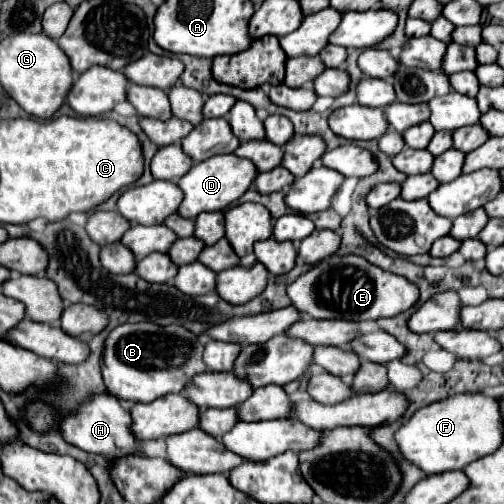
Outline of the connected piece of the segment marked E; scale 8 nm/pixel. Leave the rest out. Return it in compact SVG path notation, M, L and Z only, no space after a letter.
M330 256L292 282L288 296L292 304L310 318L380 320L412 308L420 298L420 290L404 276L386 272L360 256Z

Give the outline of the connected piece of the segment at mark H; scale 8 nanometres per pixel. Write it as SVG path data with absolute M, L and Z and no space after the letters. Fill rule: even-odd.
M112 394L94 396L92 400L88 400L88 404L80 406L76 414L70 414L68 418L62 418L58 424L60 424L62 436L68 442L72 442L74 446L78 446L86 452L102 454L110 460L116 460L116 458L128 456L128 454L142 454L142 446L130 430L132 428L132 416L130 416L130 412L126 412L120 406L118 398L114 398Z

